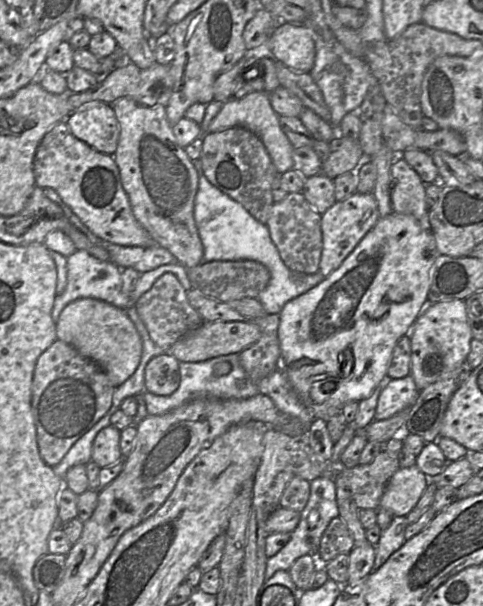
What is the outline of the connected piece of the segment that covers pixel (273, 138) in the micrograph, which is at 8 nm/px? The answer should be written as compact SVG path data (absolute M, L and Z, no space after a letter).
M254 91L241 99L230 99L225 102L223 107L209 124L205 133L213 133L236 126L249 129L263 142L277 172L283 174L284 172L293 169L294 147L283 132L279 118L280 116L271 106L269 93L264 91Z

